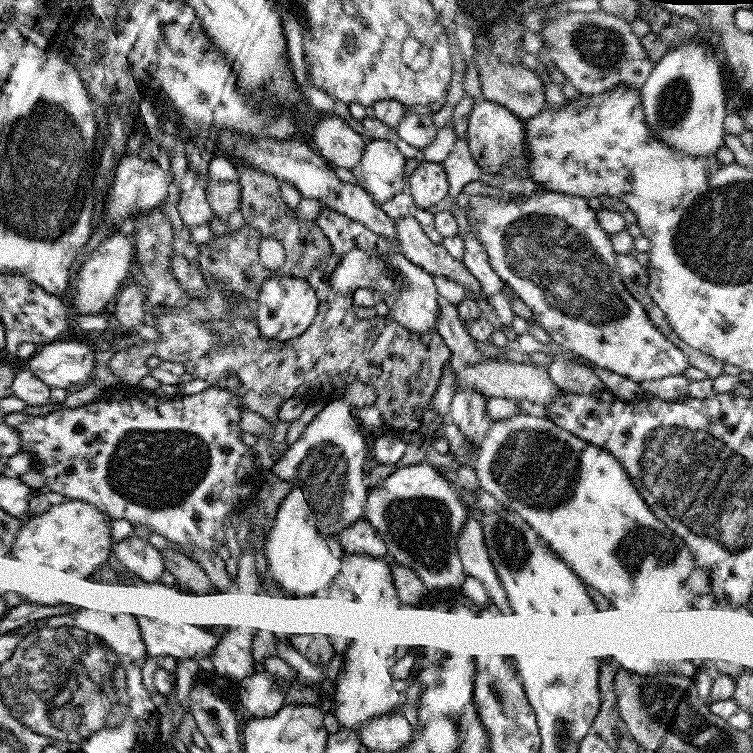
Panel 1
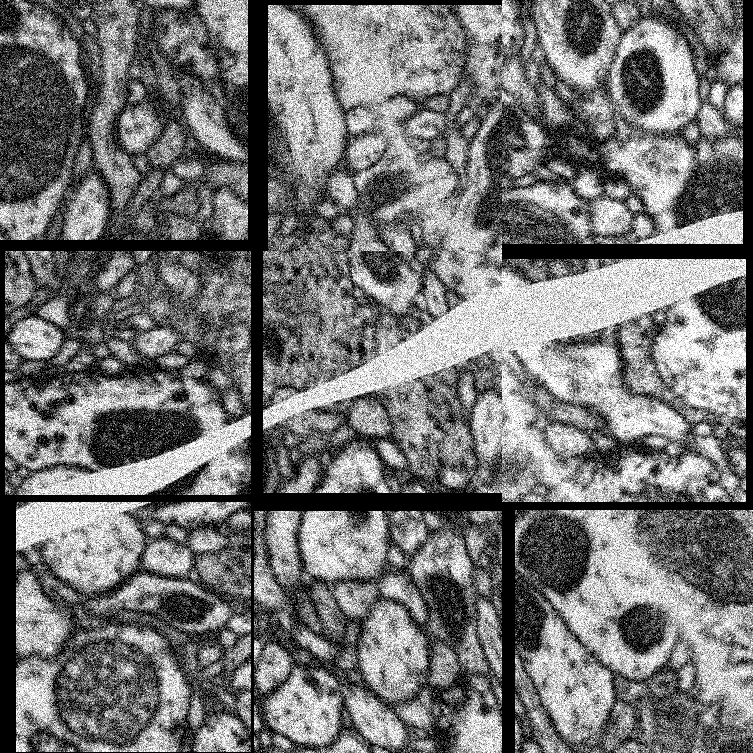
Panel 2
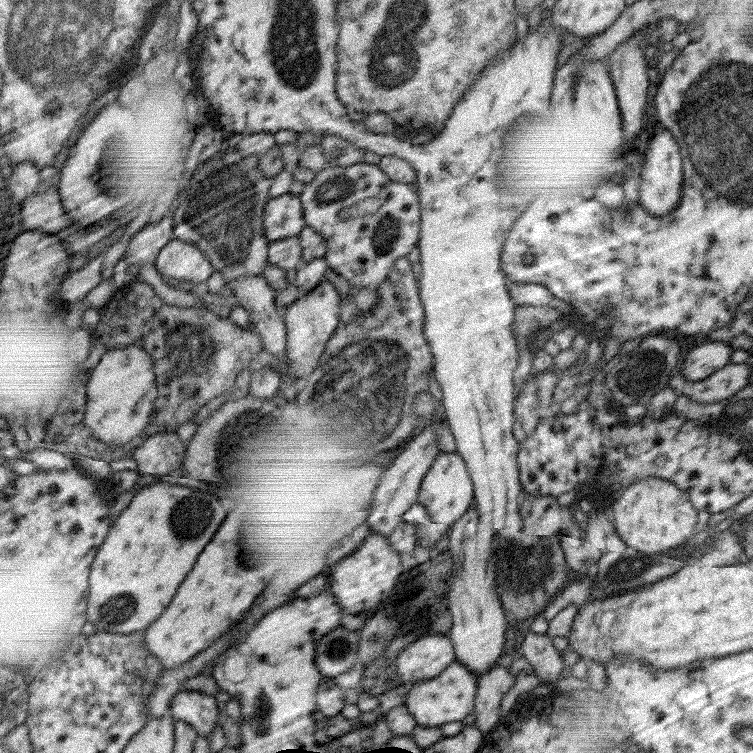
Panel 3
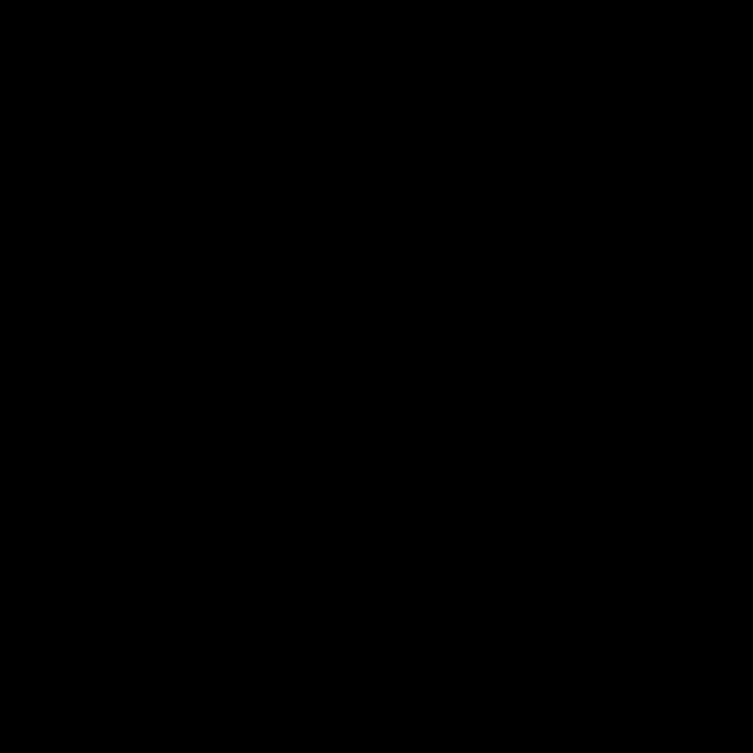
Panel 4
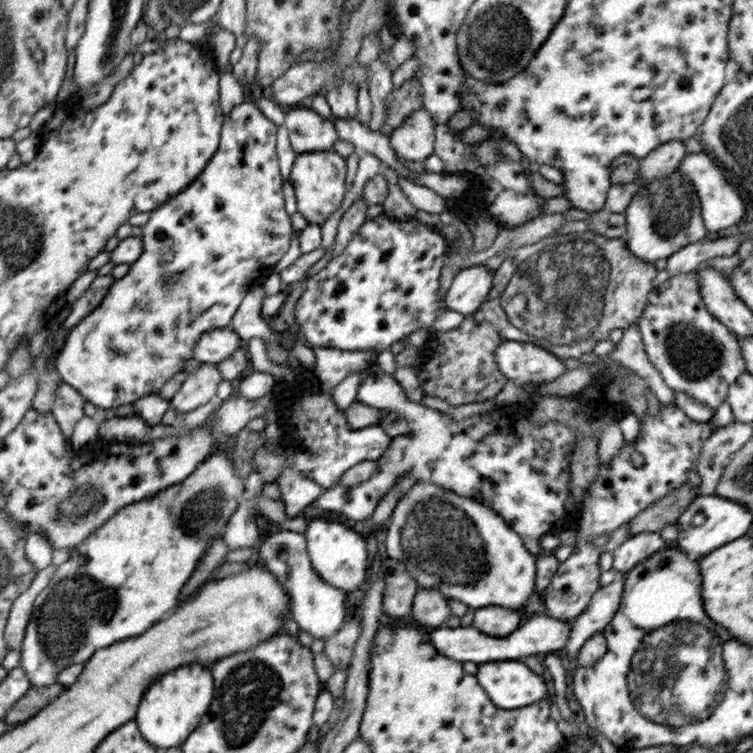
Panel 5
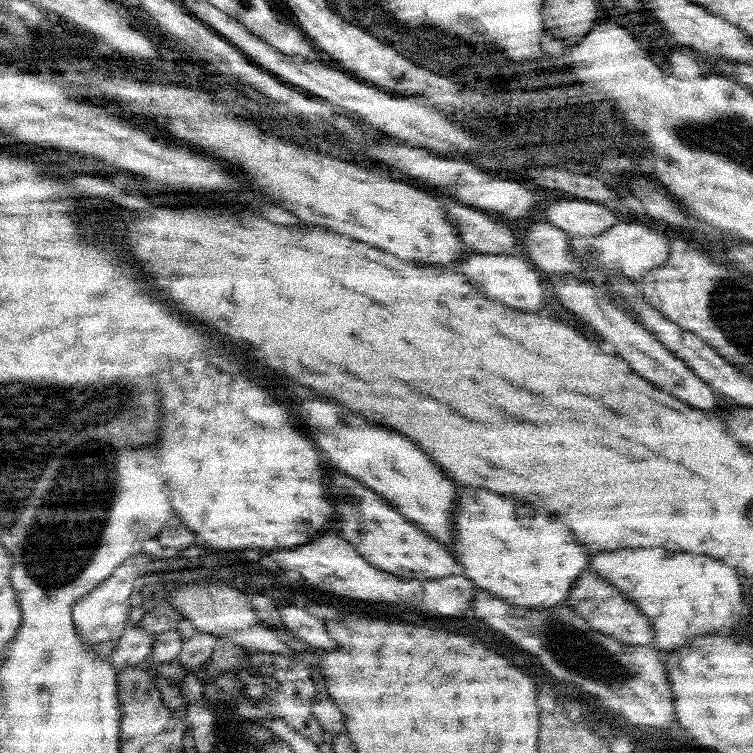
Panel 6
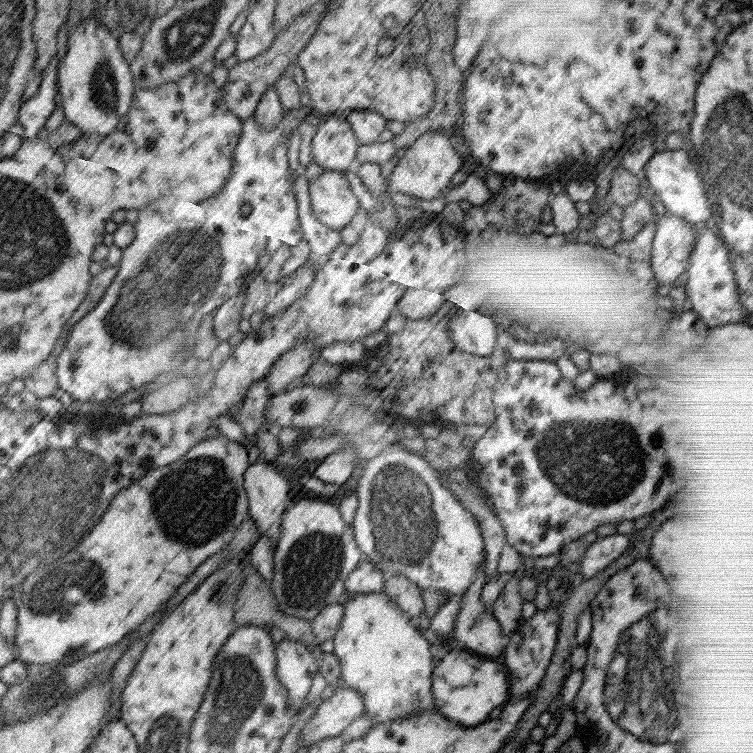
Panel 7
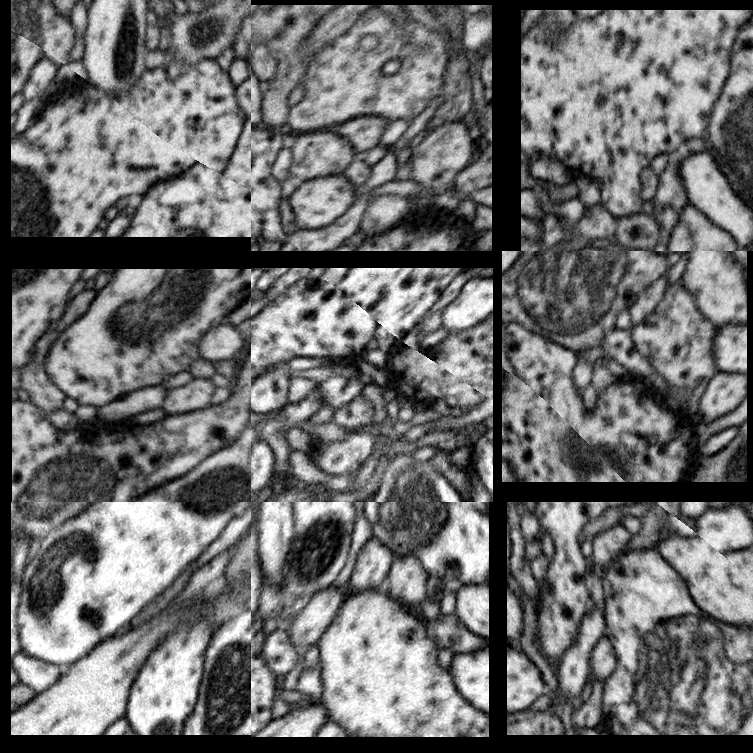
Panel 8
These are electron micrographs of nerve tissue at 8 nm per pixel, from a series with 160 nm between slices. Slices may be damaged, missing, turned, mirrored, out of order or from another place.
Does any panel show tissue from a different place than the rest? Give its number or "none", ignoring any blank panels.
6

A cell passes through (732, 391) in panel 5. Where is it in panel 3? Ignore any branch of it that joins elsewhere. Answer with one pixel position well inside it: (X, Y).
(725, 383)

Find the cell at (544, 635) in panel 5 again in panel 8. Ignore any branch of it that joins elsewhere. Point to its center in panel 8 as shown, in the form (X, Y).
(447, 632)

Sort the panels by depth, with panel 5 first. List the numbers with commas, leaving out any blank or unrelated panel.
5, 8, 7, 1, 2, 3

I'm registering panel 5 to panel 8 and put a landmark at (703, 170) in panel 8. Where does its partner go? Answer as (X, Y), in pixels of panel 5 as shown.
(677, 166)

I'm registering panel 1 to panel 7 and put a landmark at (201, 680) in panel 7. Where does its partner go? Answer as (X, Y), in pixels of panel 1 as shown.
(530, 675)

